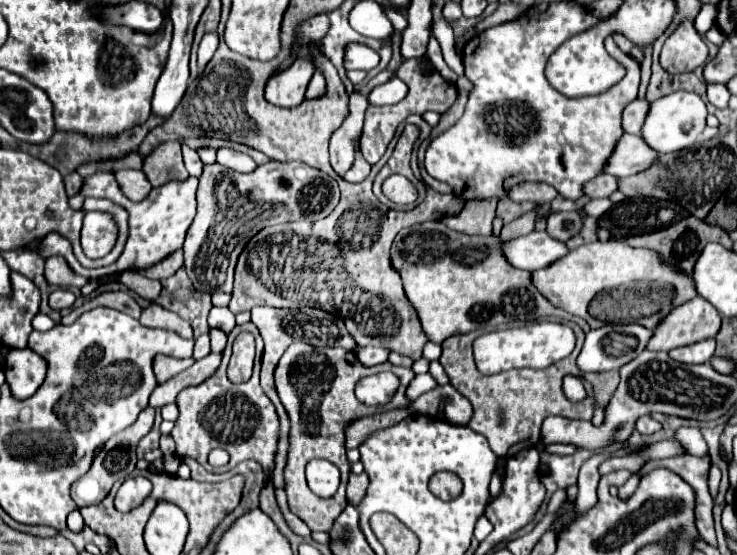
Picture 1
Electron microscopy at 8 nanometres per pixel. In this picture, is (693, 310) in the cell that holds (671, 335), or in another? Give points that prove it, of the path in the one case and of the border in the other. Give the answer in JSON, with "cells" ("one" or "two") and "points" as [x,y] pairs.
{"cells":"one","points":[[686,326]]}

